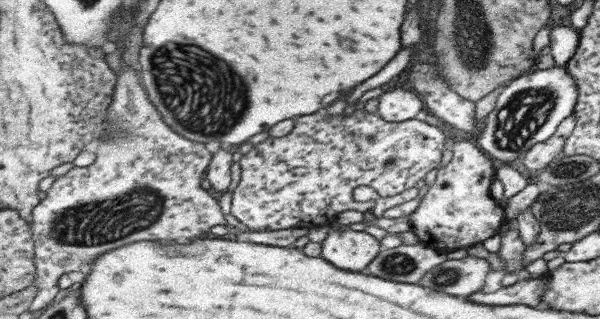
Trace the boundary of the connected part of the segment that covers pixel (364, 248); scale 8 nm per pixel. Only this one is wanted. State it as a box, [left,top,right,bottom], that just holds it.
[322,231,383,273]

